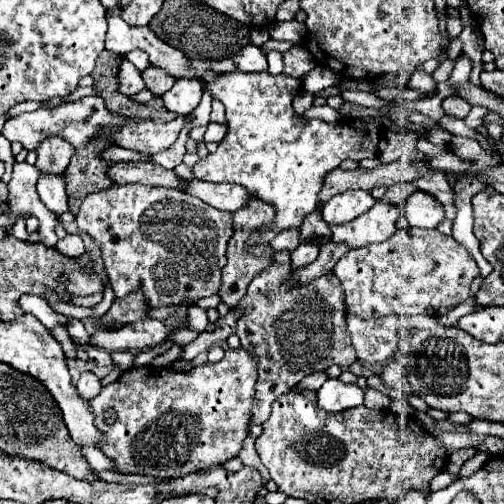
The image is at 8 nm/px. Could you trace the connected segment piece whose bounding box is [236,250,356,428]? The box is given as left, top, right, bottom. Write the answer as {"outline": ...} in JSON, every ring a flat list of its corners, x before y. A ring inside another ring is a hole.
{"outline":[[282,250,276,264,270,264,266,272,252,280,244,300,238,304,244,314,236,322,236,334,240,346,256,358,258,366,256,396,248,428,264,424,274,400,292,390,304,376,322,372,332,364,338,364,344,370,356,362,356,352,346,330,346,304,338,278,330,272,306,286,286,290,284,286,290,274,290,250]]}

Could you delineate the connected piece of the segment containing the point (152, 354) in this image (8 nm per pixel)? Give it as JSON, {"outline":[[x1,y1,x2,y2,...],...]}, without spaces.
{"outline":[[166,342,163,344,156,345,154,348,146,349,144,351,140,352,135,357,132,367,136,368,136,367,150,365,156,356,163,354,172,346,173,346,173,344,171,342]]}

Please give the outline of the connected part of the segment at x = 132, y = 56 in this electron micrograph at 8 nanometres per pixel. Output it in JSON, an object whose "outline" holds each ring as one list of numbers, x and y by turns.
{"outline":[[142,50,128,52,128,54,126,54,126,60,130,60,138,70,142,70,142,68,146,68,146,66,148,66,148,56,146,56]]}

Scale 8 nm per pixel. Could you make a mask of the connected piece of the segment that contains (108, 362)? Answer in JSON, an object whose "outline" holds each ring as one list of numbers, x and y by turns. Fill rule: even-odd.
{"outline":[[96,348,88,349,88,357,92,364,96,364,96,366,112,366,112,358,110,358,110,354,106,352,106,350,96,350]]}

